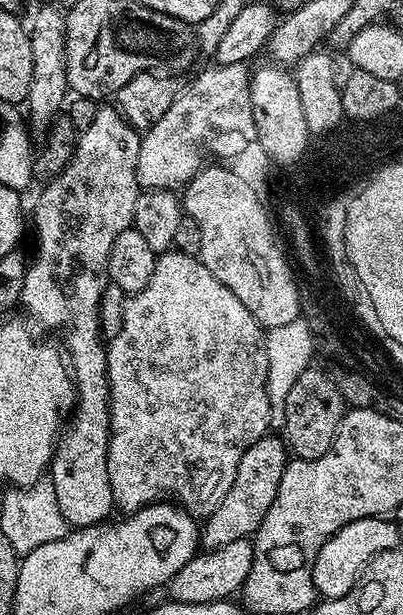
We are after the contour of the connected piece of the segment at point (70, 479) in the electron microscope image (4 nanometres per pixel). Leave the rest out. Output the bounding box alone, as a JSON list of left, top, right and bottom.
[20,105,142,529]

